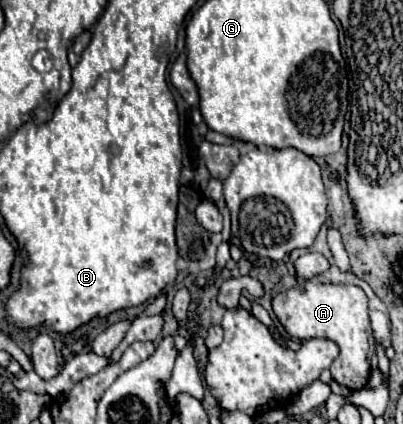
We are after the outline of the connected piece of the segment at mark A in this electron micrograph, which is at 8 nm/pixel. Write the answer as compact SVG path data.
M302 281L290 287L288 291L274 295L272 307L290 337L298 337L300 341L312 337L324 337L338 343L340 355L334 361L334 367L330 369L332 379L336 383L348 387L350 391L358 391L368 383L372 371L368 355L370 355L370 345L374 341L368 319L368 299L360 287Z

